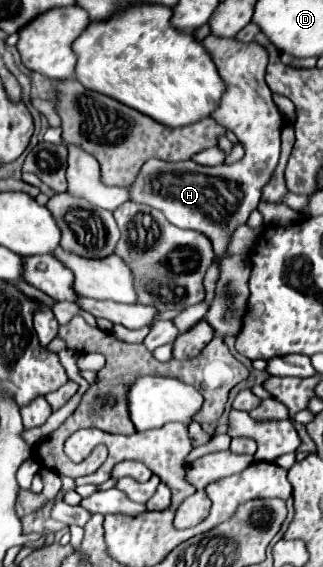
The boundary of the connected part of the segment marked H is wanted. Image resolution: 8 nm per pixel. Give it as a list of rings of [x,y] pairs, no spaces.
[[[208,35],[202,41],[204,49],[210,53],[226,89],[212,119],[230,129],[240,143],[244,143],[246,155],[242,161],[224,167],[204,167],[190,161],[166,163],[160,159],[148,159],[130,187],[132,201],[146,203],[166,215],[170,223],[180,229],[194,229],[204,233],[212,245],[214,253],[226,251],[228,237],[238,225],[244,225],[250,213],[258,207],[262,197],[262,187],[272,177],[280,157],[280,127],[282,117],[272,101],[272,93],[264,83],[264,73],[268,65],[268,53],[258,43],[240,43],[236,39],[224,39]]]

